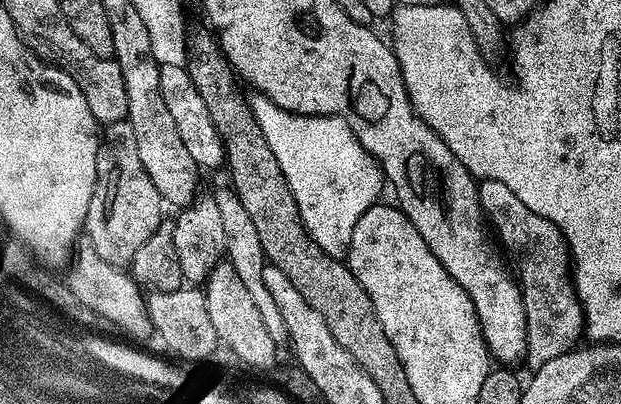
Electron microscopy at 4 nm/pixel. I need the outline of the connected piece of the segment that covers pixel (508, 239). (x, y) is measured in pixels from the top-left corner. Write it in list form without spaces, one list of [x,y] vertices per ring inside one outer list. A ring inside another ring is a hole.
[[[483,179],[478,189],[485,219],[494,234],[496,229],[495,237],[514,263],[514,274],[520,283],[526,308],[526,362],[532,368],[541,366],[546,360],[554,360],[554,356],[568,353],[579,343],[576,341],[580,334],[582,338],[585,333],[584,310],[570,277],[568,242],[554,223],[546,216],[538,216],[538,212],[530,212],[502,180]]]

